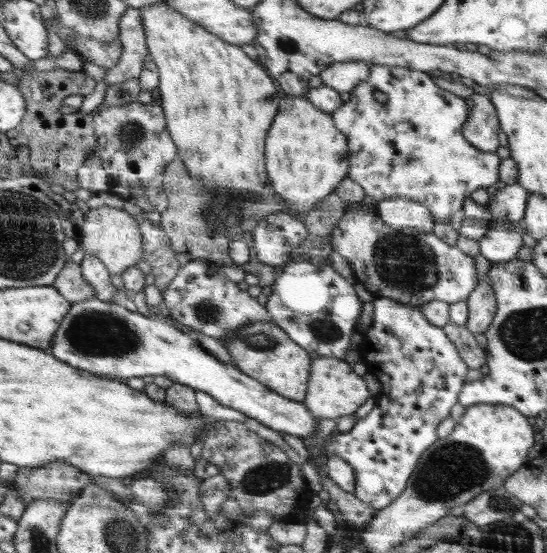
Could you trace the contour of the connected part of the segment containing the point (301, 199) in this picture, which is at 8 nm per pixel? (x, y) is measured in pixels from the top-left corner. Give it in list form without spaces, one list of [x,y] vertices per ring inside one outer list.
[[[284,96],[284,106],[274,119],[274,124],[268,133],[268,177],[274,188],[274,193],[283,199],[292,211],[310,212],[320,201],[334,194],[339,184],[348,173],[348,147],[346,135],[337,129],[331,113],[324,112],[304,96]]]

